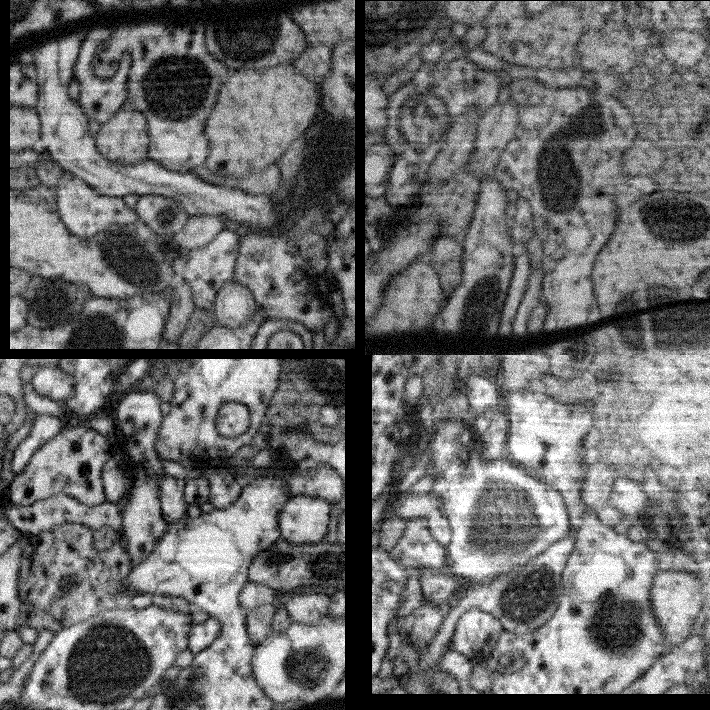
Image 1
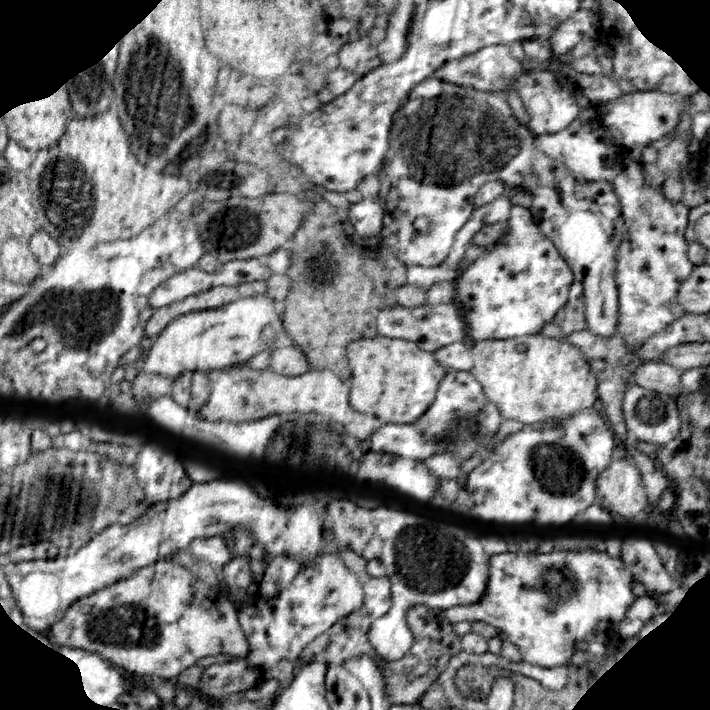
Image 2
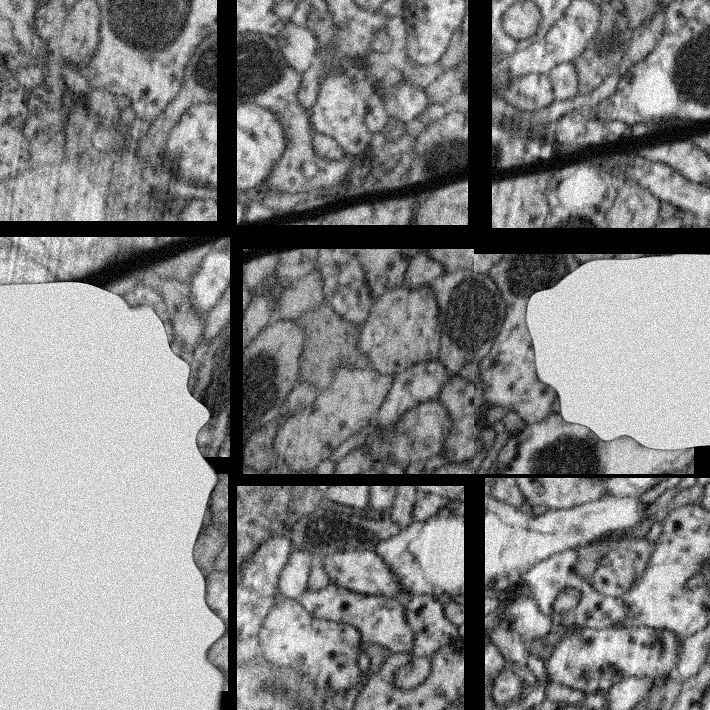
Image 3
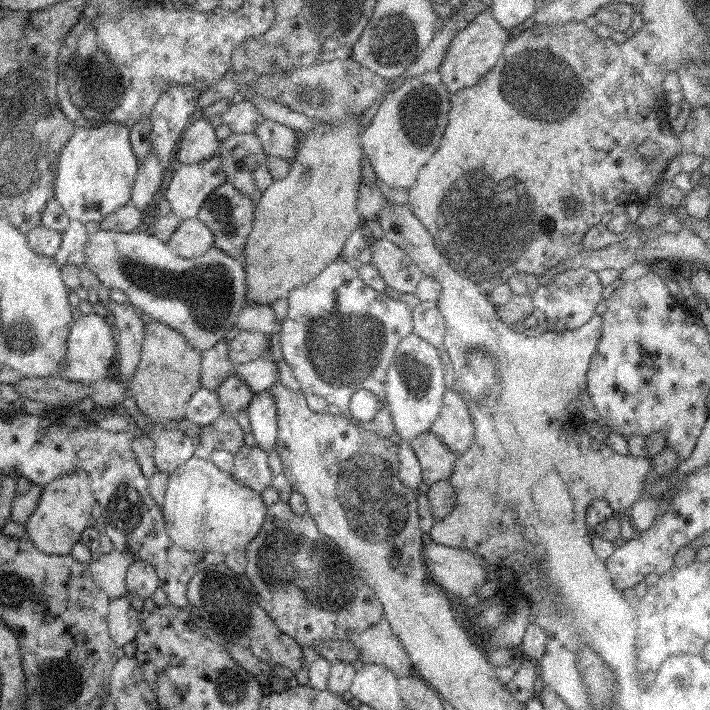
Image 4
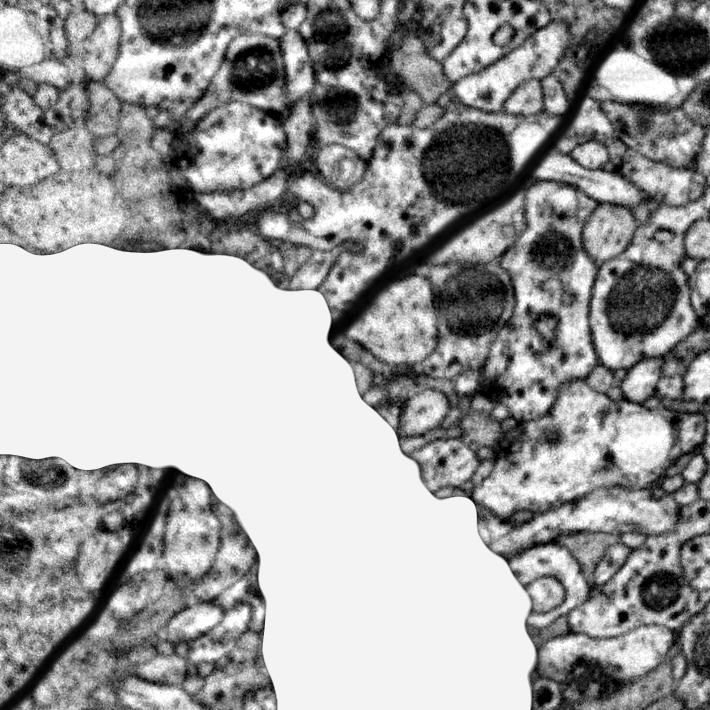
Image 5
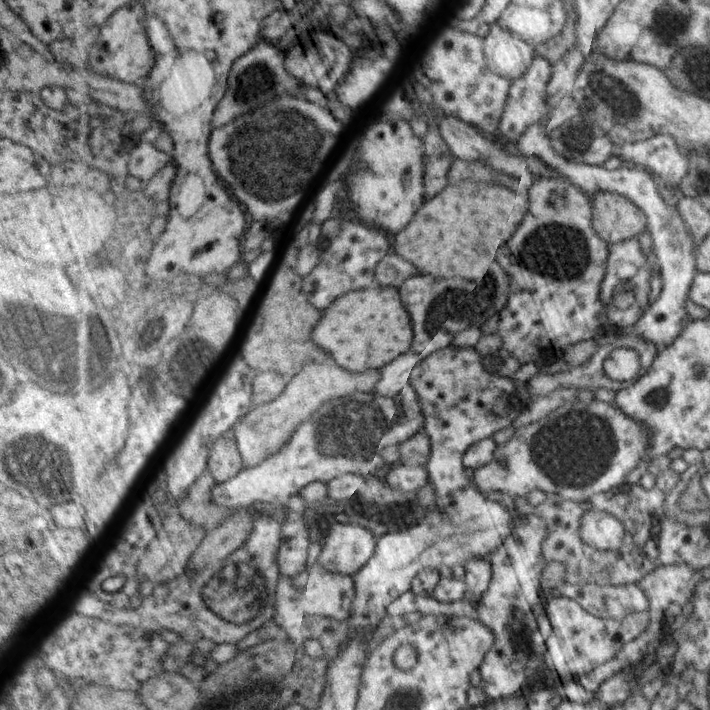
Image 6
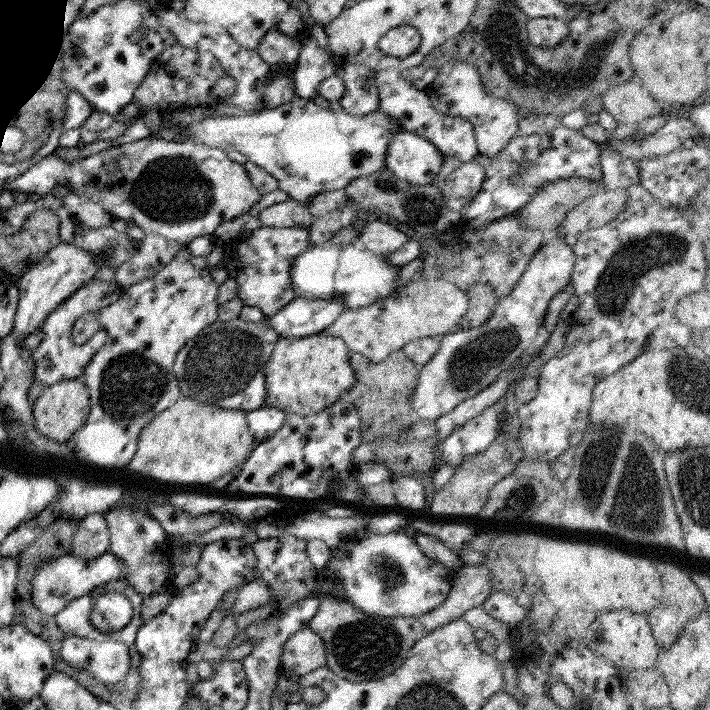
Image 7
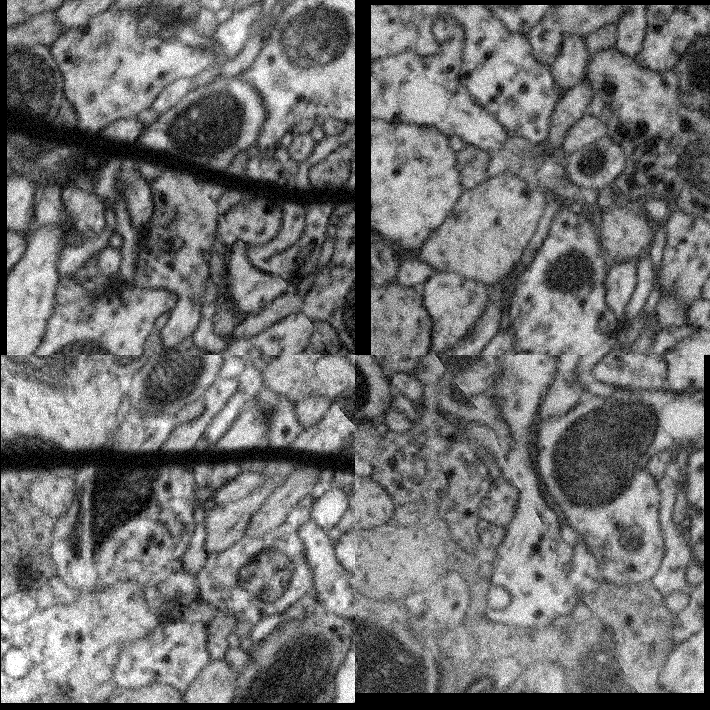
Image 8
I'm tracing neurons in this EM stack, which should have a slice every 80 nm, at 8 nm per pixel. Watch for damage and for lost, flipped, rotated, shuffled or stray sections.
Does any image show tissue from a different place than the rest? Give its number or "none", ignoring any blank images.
4

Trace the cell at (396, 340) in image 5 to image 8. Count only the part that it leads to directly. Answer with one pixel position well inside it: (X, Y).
(388, 328)

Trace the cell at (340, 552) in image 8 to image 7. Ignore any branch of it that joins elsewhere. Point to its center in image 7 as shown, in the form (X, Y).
(410, 157)

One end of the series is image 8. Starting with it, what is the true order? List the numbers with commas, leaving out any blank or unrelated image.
8, 2, 6, 1, 7, 3, 5

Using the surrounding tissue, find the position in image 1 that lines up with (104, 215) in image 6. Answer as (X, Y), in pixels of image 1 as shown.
(656, 439)

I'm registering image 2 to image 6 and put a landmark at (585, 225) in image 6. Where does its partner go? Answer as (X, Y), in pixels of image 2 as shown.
(593, 471)

